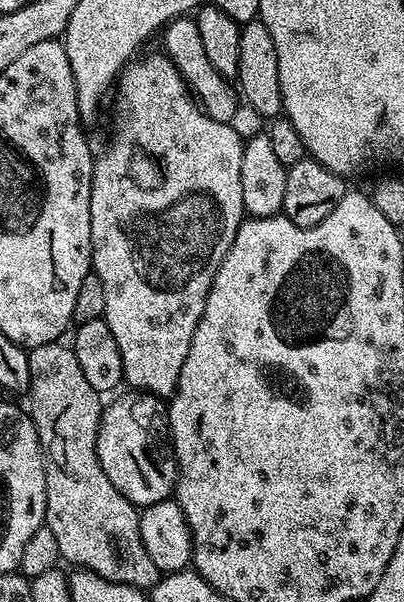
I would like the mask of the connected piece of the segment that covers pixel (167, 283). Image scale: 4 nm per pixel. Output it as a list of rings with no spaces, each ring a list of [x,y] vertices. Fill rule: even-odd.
[[[162,52],[147,54],[144,58],[139,56],[128,62],[117,79],[117,90],[118,86],[119,99],[115,102],[115,131],[111,134],[111,143],[108,144],[107,151],[95,158],[95,167],[91,173],[89,192],[91,269],[101,280],[101,288],[105,288],[105,308],[102,318],[109,324],[109,332],[113,332],[113,340],[117,340],[117,348],[121,348],[123,382],[131,385],[128,387],[132,391],[153,394],[157,398],[167,400],[177,388],[177,380],[181,376],[181,364],[185,364],[185,356],[189,356],[189,344],[205,312],[205,300],[217,276],[217,268],[221,268],[237,236],[237,228],[245,221],[241,200],[241,156],[245,138],[234,130],[236,127],[232,123],[218,122],[203,113],[181,72],[177,72],[175,65]]]

